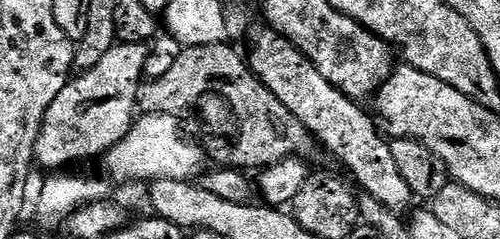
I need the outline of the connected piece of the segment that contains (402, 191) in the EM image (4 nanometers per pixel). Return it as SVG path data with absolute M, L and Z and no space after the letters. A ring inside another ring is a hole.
M262 27L253 35L251 51L247 53L248 65L254 71L256 80L261 83L263 89L272 91L285 107L289 108L291 114L302 123L306 129L316 137L320 146L325 145L332 153L344 163L344 165L353 173L352 178L356 184L368 196L377 199L383 206L387 206L395 212L402 212L407 208L411 201L414 202L415 196L405 177L401 175L397 163L394 162L393 151L390 142L386 136L377 129L376 123L370 115L364 111L364 106L352 100L351 97L345 96L339 89L333 87L331 83L287 37L281 36L270 27Z

